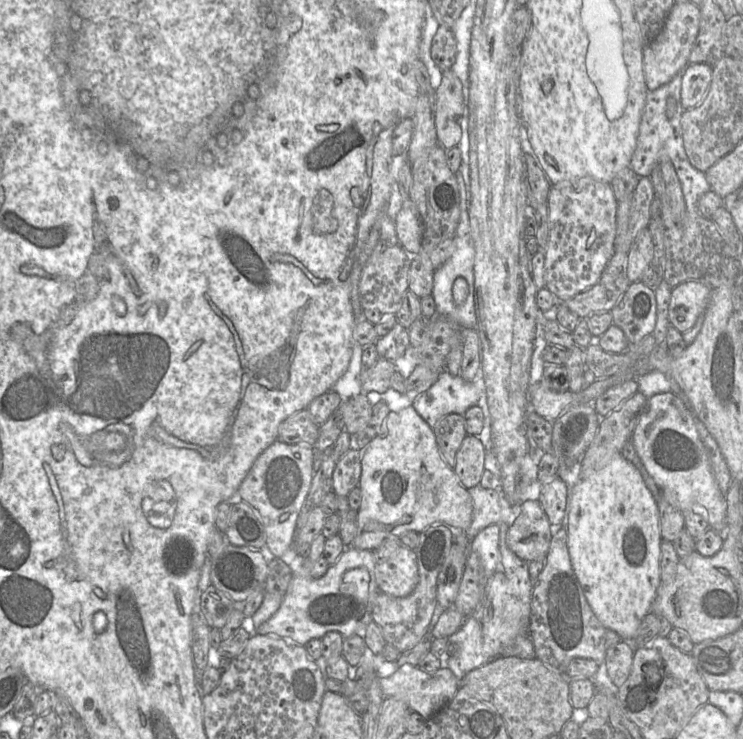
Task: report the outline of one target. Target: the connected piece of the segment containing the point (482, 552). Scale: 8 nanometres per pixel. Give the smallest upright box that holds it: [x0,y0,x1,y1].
[469,524,501,583]

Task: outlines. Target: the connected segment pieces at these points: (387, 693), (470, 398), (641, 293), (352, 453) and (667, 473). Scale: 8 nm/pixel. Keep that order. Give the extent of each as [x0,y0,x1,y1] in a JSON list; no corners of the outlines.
[[379,665,460,720],[412,371,479,428],[611,281,657,344],[332,448,361,496],[631,392,726,534]]

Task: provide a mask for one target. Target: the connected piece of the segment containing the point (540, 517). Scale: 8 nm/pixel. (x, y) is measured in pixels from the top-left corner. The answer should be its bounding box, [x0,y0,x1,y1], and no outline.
[506,500,551,562]

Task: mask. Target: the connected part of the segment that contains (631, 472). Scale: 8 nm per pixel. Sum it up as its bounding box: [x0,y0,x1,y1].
[568,454,661,641]

